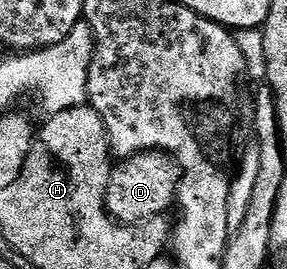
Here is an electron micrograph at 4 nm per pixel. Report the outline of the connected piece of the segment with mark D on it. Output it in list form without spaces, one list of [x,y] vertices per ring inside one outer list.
[[[147,151],[145,153],[135,153],[134,156],[125,158],[119,167],[111,168],[108,187],[106,188],[106,210],[110,212],[115,221],[124,225],[141,225],[151,221],[154,217],[163,216],[169,205],[173,206],[178,193],[178,183],[180,179],[179,169],[172,169],[174,158],[169,153],[161,151]]]

